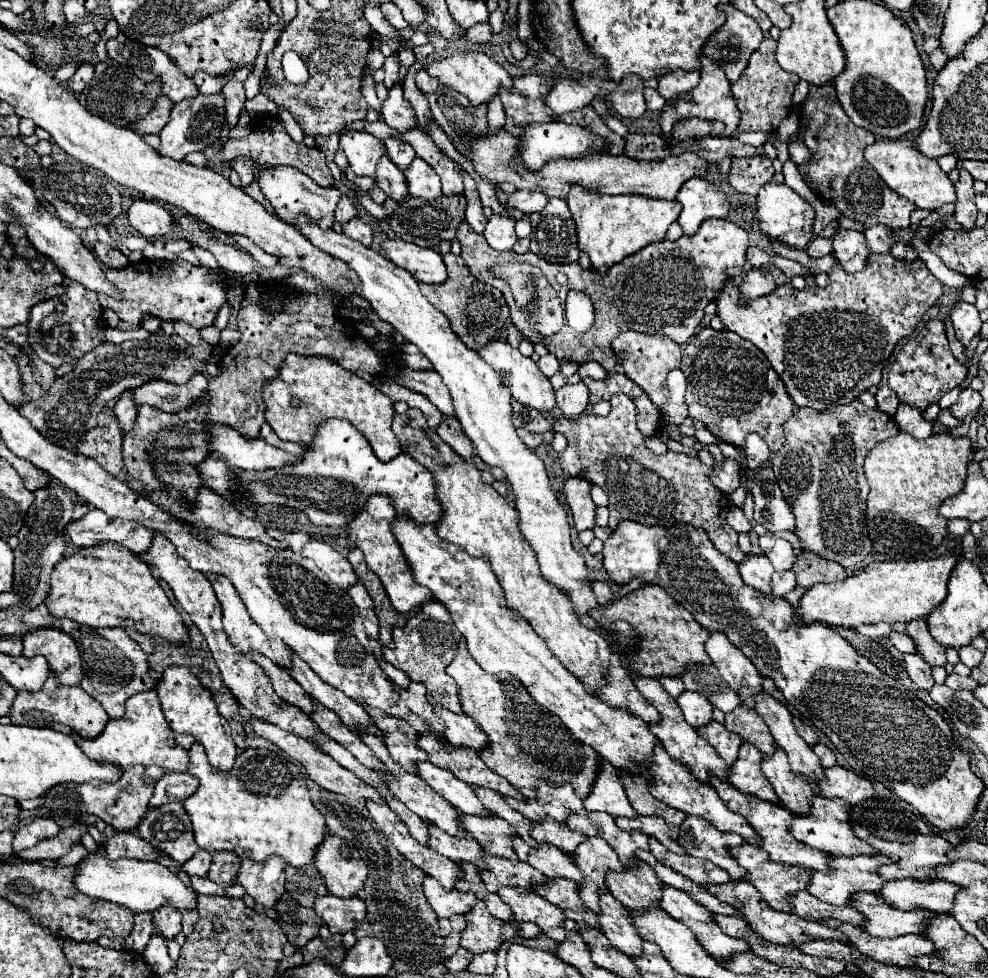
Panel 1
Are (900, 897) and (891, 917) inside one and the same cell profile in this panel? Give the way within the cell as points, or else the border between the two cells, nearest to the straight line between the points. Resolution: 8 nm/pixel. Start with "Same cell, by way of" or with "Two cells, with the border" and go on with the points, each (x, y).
Two cells, with the border (875, 893), (877, 896), (885, 899), (885, 902), (893, 908), (903, 909), (904, 911), (928, 909), (929, 912), (934, 913)

